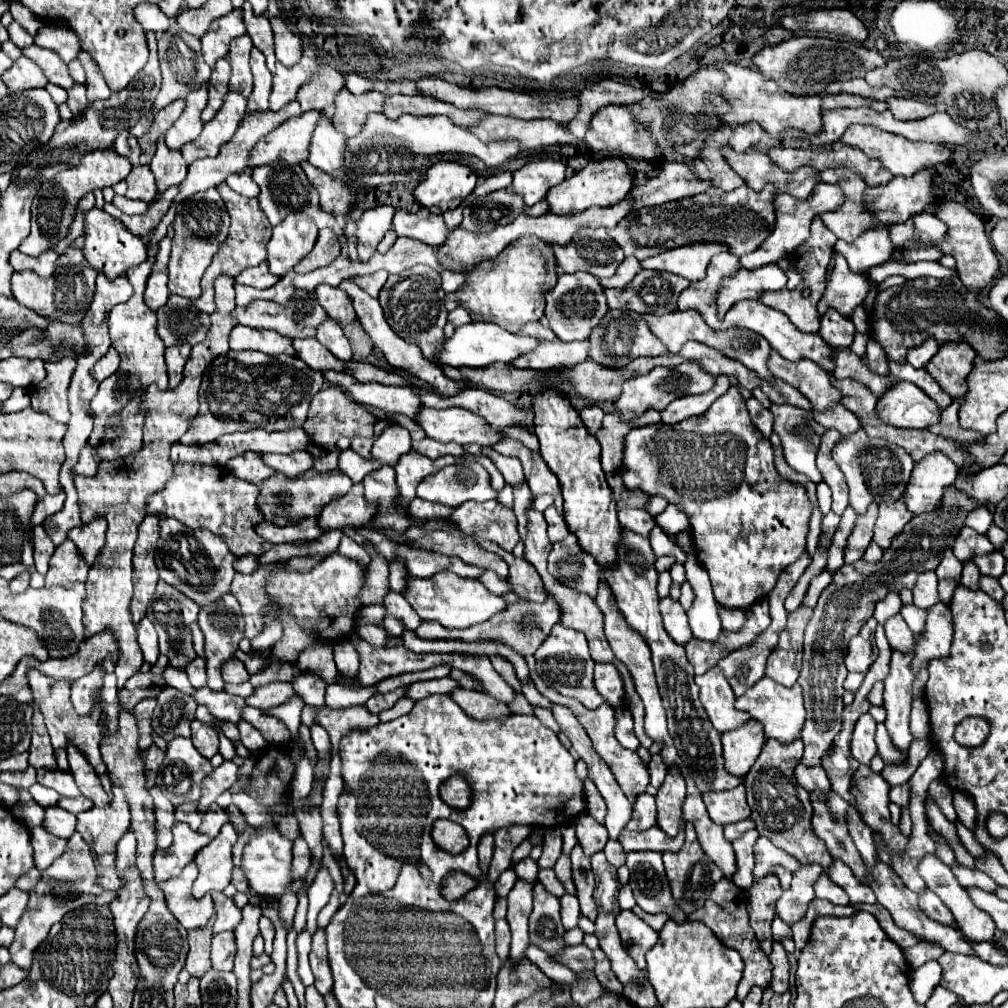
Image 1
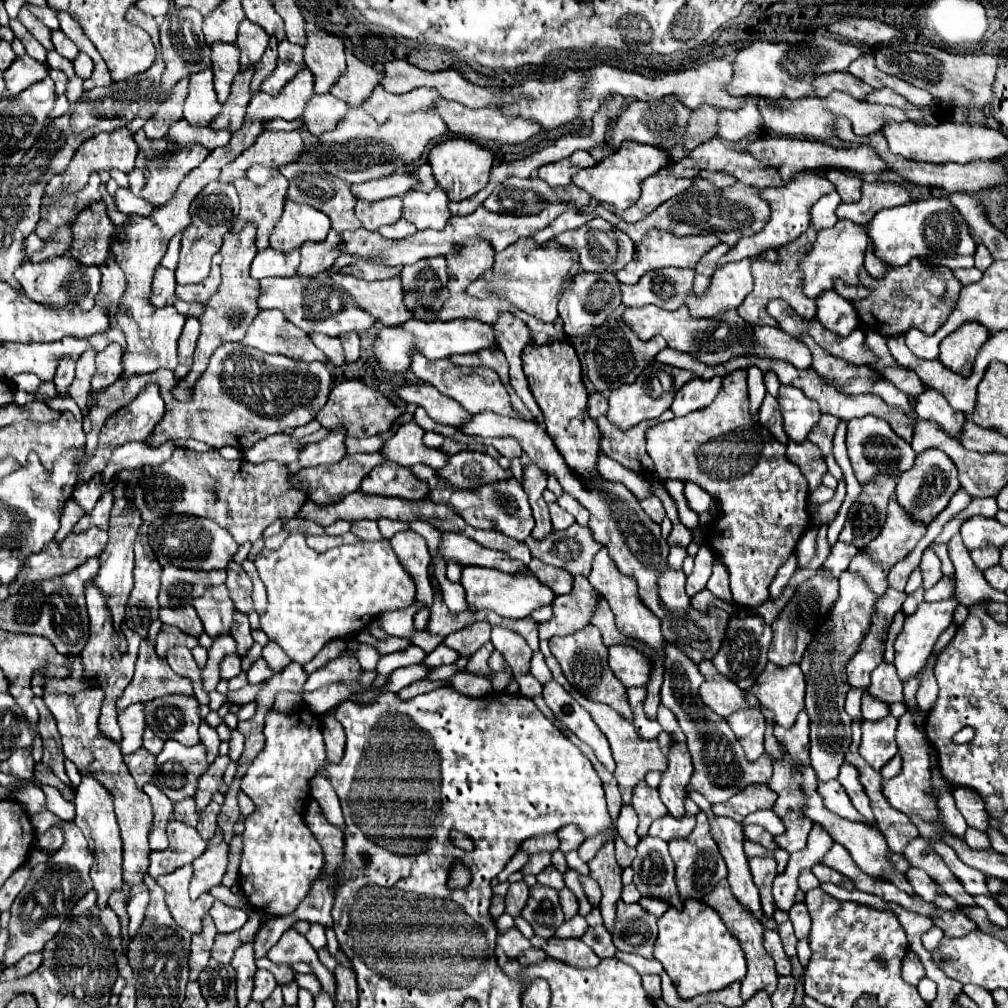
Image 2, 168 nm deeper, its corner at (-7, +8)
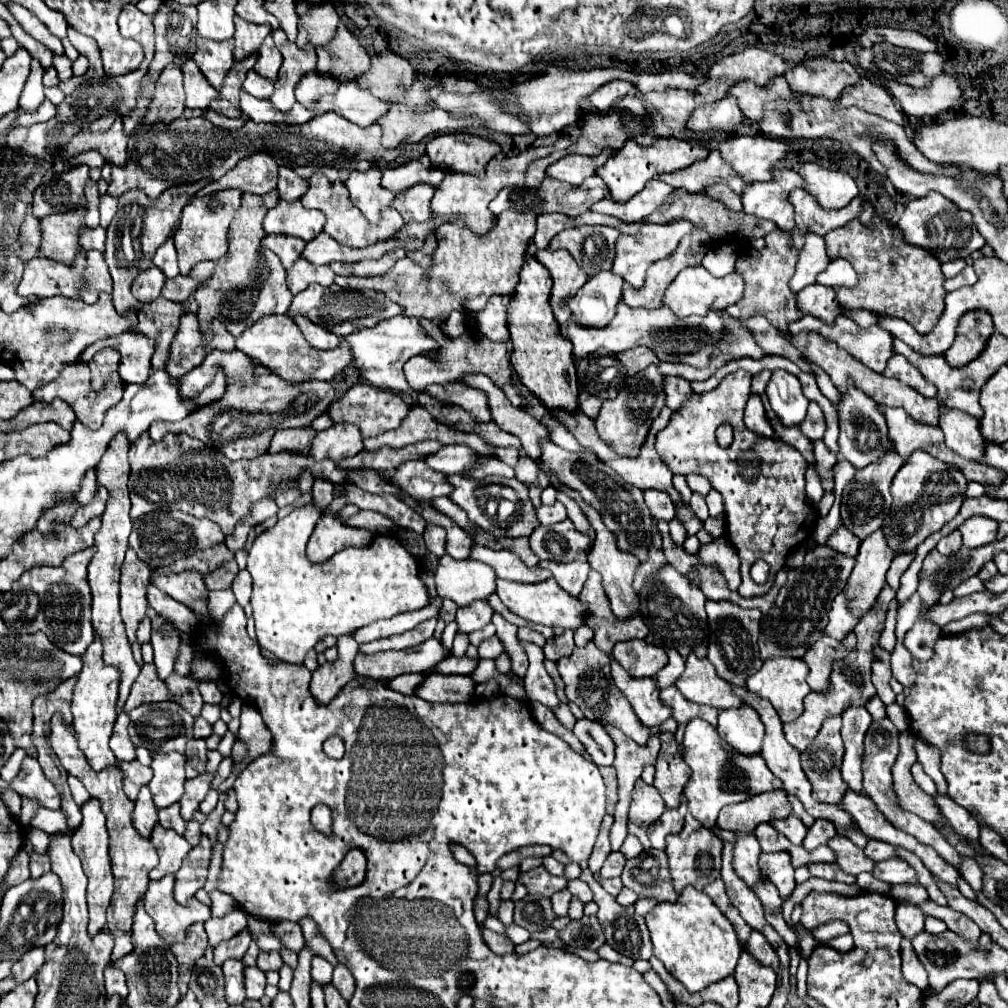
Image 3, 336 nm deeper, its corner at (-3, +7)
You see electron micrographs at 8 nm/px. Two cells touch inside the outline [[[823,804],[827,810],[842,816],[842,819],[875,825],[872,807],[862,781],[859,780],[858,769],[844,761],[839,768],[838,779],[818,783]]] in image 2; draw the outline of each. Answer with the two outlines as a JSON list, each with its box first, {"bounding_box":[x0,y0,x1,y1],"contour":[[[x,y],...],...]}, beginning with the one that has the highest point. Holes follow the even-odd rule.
[{"bounding_box":[838,761,875,825],"contour":[[[844,761],[839,768],[838,782],[846,789],[853,808],[858,810],[859,815],[864,817],[868,825],[875,825],[872,807],[870,807],[868,796],[862,781],[859,780],[858,769],[853,764]]]},{"bounding_box":[817,779,867,823],"contour":[[[837,779],[829,780],[829,782],[819,782],[817,790],[818,793],[821,793],[823,804],[827,810],[835,812],[837,816],[842,816],[842,819],[867,823],[864,817],[859,815],[858,810],[853,808],[846,789]]]}]

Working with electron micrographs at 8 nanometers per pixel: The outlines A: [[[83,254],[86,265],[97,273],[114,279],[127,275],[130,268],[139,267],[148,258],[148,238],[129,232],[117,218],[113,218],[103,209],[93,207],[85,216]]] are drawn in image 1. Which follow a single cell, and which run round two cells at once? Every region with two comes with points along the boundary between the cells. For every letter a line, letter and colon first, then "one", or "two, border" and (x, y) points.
A: one

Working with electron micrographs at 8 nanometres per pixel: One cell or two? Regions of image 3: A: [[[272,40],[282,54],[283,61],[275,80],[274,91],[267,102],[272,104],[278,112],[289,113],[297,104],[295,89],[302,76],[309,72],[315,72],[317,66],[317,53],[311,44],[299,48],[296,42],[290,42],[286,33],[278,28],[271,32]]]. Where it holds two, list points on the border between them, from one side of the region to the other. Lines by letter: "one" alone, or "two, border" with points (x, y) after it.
A: one

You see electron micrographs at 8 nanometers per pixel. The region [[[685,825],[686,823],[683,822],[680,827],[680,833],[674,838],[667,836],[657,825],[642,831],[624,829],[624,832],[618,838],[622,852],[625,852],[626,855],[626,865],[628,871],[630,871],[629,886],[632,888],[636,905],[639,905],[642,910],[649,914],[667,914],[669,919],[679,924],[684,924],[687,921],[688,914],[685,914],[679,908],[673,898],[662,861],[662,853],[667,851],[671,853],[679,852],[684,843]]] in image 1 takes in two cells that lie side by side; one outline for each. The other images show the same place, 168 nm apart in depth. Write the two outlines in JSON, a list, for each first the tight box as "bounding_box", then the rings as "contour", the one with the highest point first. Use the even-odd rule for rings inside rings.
[{"bounding_box":[618,822,686,855],"contour":[[[683,822],[680,827],[680,833],[674,838],[667,836],[657,825],[642,831],[624,829],[618,841],[625,855],[630,852],[639,851],[654,851],[660,853],[669,851],[671,853],[677,853],[684,843],[685,825],[686,823]]]},{"bounding_box":[626,852,688,924],"contour":[[[630,852],[626,854],[626,865],[636,905],[649,914],[667,914],[669,919],[679,924],[687,921],[688,914],[679,908],[671,893],[662,853]]]}]

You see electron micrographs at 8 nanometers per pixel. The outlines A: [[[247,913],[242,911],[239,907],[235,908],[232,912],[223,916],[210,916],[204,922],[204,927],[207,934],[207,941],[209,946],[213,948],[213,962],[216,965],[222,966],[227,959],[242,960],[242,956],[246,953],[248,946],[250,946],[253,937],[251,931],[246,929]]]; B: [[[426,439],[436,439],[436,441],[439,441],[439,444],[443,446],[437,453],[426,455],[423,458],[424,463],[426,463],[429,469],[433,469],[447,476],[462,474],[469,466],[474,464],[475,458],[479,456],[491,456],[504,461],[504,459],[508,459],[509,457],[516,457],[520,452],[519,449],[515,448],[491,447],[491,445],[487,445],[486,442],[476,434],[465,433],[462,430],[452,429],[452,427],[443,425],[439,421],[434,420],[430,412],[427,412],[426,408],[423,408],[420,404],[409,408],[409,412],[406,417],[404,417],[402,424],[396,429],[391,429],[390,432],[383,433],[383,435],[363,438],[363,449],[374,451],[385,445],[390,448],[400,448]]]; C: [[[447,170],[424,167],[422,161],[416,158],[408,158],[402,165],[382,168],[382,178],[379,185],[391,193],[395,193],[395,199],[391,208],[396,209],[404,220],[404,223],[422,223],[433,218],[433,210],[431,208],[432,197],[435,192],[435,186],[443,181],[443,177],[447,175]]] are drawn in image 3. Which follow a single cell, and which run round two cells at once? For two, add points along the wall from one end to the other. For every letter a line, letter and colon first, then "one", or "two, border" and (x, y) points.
A: two, border (245, 928), (229, 939), (221, 940), (212, 947)
B: two, border (443, 446), (447, 444), (466, 444), (478, 456)
C: two, border (434, 186), (421, 182), (410, 186), (403, 192), (395, 194)

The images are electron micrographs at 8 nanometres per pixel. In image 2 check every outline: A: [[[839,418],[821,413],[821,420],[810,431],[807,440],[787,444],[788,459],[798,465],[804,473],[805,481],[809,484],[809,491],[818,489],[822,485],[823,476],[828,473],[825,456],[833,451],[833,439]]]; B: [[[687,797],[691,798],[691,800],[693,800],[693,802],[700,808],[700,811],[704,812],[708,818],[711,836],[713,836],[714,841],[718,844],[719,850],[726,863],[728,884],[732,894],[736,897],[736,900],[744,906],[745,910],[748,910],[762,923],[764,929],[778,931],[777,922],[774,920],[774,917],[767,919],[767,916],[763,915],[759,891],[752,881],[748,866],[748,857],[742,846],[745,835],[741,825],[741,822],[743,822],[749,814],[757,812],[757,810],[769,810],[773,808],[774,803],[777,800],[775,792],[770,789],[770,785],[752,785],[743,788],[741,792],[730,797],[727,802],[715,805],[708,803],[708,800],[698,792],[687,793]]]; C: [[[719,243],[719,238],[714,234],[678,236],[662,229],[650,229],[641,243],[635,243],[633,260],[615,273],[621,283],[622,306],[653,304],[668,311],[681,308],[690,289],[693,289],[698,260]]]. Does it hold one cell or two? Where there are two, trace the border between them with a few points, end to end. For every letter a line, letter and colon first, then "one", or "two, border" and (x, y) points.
A: two, border (807, 440), (817, 448), (824, 457)
B: two, border (713, 805), (712, 811), (716, 815), (729, 817), (740, 823)
C: two, border (694, 268), (666, 266), (650, 269), (637, 282), (621, 285)

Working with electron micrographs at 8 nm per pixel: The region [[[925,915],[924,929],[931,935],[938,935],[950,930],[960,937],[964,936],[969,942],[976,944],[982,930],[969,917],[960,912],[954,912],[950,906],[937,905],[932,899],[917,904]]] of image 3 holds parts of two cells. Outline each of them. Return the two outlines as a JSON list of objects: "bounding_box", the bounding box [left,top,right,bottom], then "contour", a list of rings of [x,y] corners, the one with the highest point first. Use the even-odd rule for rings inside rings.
[{"bounding_box":[917,898,983,944],"contour":[[[928,898],[926,901],[917,904],[917,907],[925,916],[940,919],[946,924],[947,930],[960,935],[960,937],[964,936],[971,943],[976,944],[981,933],[983,933],[974,921],[960,912],[954,912],[950,906],[937,905],[935,901]]]},{"bounding_box":[923,916,947,935],"contour":[[[925,916],[923,931],[931,933],[931,935],[938,935],[939,933],[943,933],[946,930],[947,930],[946,924],[940,921],[940,919]]]}]

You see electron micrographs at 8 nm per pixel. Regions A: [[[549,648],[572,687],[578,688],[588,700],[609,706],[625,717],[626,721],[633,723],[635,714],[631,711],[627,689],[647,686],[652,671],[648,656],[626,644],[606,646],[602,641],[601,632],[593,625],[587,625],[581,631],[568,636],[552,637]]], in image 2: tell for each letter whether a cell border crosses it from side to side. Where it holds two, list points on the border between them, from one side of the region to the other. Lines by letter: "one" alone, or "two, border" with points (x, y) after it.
A: two, border (609, 647), (607, 657), (609, 667), (626, 689)

